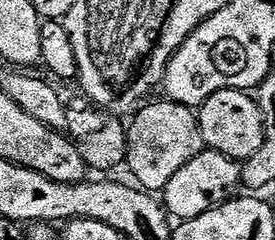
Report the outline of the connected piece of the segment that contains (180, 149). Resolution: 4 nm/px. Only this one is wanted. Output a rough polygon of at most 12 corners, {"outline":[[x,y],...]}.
{"outline":[[167,99],[126,125],[126,169],[164,190],[206,148],[197,114]]}

